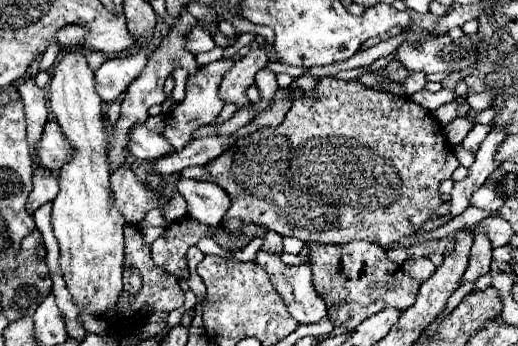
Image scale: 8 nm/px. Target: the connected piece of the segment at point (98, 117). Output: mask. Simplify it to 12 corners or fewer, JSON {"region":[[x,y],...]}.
{"region":[[81,24],[57,30],[49,104],[73,156],[51,226],[79,310],[123,288],[103,100]]}

